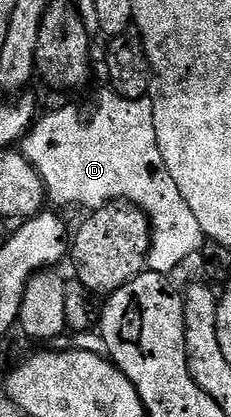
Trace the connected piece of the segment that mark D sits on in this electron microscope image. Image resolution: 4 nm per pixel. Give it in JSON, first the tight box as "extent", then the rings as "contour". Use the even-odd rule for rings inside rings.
{"extent":[20,92,204,276],"contour":[[[117,92],[102,94],[94,111],[87,118],[74,106],[63,110],[43,113],[30,128],[30,133],[20,143],[20,153],[36,168],[46,189],[47,199],[58,206],[83,206],[86,212],[93,212],[108,202],[131,202],[146,211],[150,217],[150,251],[146,257],[147,267],[155,274],[170,276],[177,266],[182,266],[190,257],[197,255],[204,245],[200,220],[188,208],[188,200],[180,196],[176,180],[164,164],[160,144],[156,140],[154,104],[149,97],[125,98]]]}

